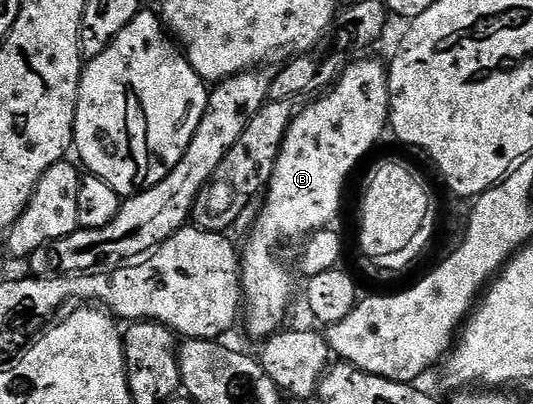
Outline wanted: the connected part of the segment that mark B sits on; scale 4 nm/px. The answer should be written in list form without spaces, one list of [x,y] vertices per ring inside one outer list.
[[[354,61],[342,73],[342,78],[338,81],[338,86],[335,87],[331,93],[323,95],[319,101],[311,103],[307,109],[299,108],[294,114],[294,119],[288,131],[284,135],[284,143],[280,147],[280,155],[276,159],[276,167],[272,171],[272,179],[270,184],[264,190],[264,198],[266,202],[262,205],[262,210],[258,213],[258,222],[254,225],[254,230],[250,233],[250,238],[246,241],[246,246],[241,246],[240,249],[240,276],[242,279],[242,299],[244,302],[244,325],[246,321],[246,329],[252,336],[258,337],[257,339],[265,339],[271,337],[272,334],[279,332],[287,324],[286,312],[290,309],[290,300],[294,297],[294,281],[290,278],[290,273],[286,270],[284,262],[278,258],[278,244],[281,241],[294,241],[305,239],[312,233],[317,233],[318,230],[333,226],[334,220],[338,217],[338,212],[342,209],[342,192],[346,189],[346,180],[350,177],[350,172],[357,167],[358,161],[362,161],[370,153],[370,148],[377,143],[382,137],[382,132],[387,132],[388,122],[390,120],[390,75],[385,64],[382,65],[378,61]]]

